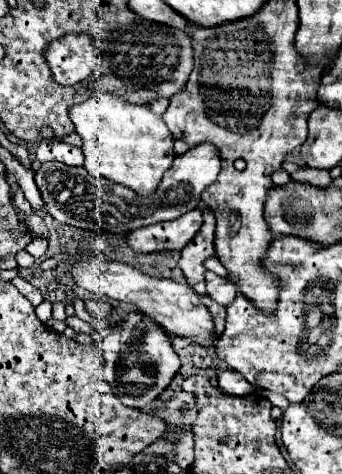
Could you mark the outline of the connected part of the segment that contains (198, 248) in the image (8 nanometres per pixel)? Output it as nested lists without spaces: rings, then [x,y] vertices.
[[[204,207],[202,211],[204,211],[204,227],[196,233],[192,243],[188,243],[188,247],[180,251],[180,261],[178,261],[180,269],[188,279],[188,285],[198,295],[204,295],[206,291],[204,261],[214,255],[214,227],[216,227],[216,219],[212,211],[208,207]]]

